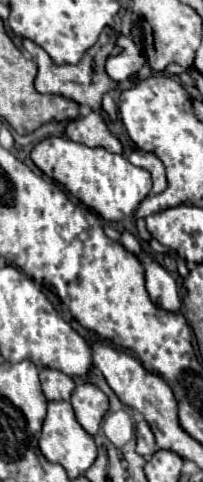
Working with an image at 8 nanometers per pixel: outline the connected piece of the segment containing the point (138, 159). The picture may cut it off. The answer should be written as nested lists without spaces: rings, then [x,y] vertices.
[[[135,149],[127,159],[129,159],[133,165],[143,167],[143,169],[147,169],[147,171],[151,173],[151,179],[153,179],[153,191],[151,191],[151,193],[161,193],[161,191],[165,191],[165,185],[167,185],[165,167],[163,167],[163,163],[161,163],[153,153]]]

